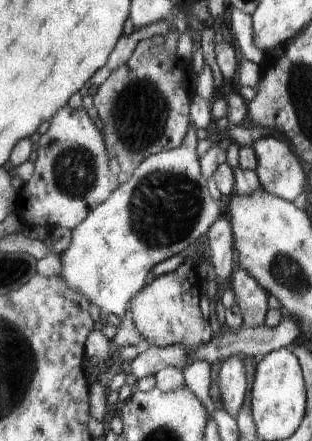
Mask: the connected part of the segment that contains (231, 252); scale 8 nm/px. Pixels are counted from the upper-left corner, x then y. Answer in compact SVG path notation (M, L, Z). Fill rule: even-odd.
M220 216L211 224L206 235L207 242L209 242L213 276L215 276L215 284L219 289L221 284L229 282L232 271L237 266L230 221L225 216Z

